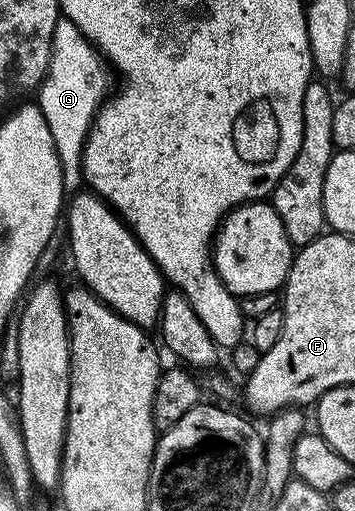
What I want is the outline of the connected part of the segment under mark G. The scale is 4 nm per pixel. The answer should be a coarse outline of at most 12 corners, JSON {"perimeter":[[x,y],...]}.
{"perimeter":[[70,20],[53,28],[37,105],[53,132],[63,189],[112,75]]}

